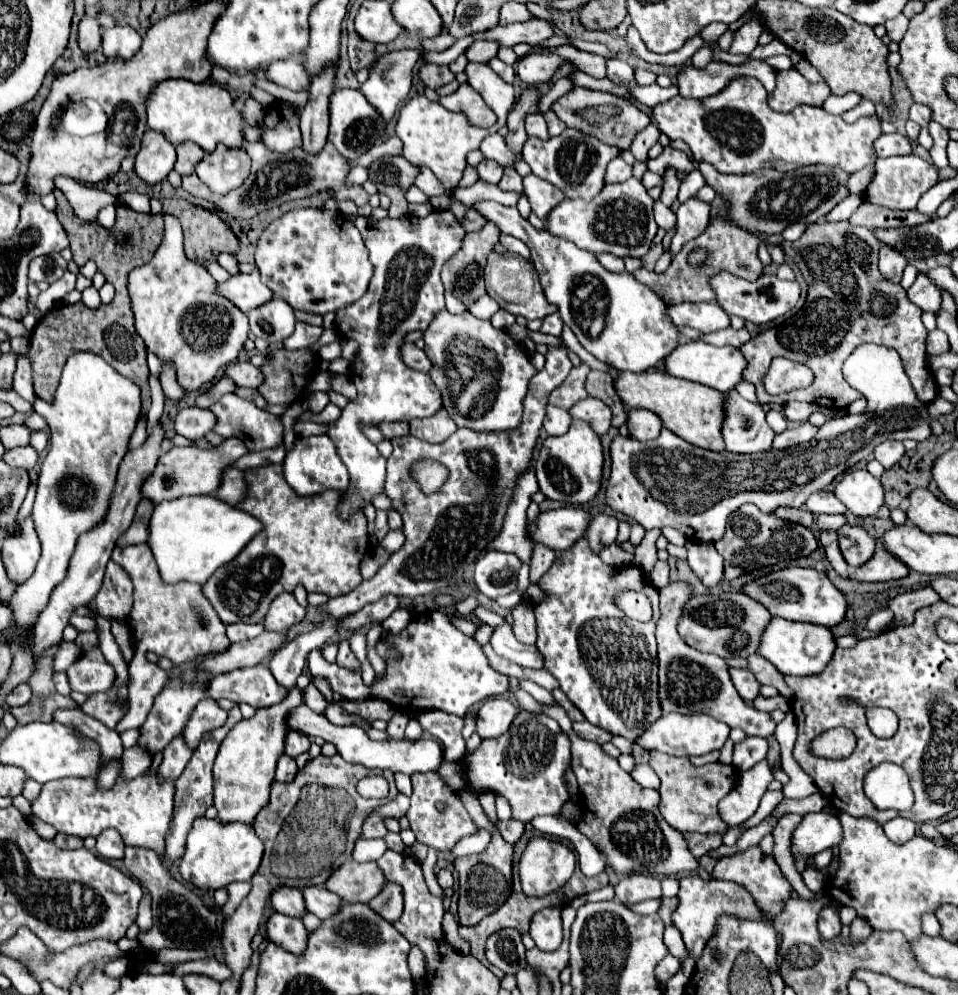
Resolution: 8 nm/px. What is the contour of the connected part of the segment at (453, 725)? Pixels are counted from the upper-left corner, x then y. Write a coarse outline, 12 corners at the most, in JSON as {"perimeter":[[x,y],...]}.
{"perimeter":[[440,710],[420,726],[444,746],[446,762],[466,754],[462,718]]}

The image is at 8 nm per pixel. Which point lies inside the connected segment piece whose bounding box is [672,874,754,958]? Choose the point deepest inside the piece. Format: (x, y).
(700, 902)

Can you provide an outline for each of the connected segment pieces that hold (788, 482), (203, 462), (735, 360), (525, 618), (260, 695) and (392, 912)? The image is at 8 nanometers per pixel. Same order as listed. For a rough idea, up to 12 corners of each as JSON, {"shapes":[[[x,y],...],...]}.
{"shapes":[[[860,344],[868,408],[806,444],[712,452],[610,444],[606,504],[718,542],[728,514],[800,508],[884,440],[932,436],[892,348]],[[172,448],[142,482],[150,502],[212,494],[248,448]],[[682,342],[666,374],[720,392],[742,380],[744,356],[732,346]],[[532,604],[512,610],[514,636],[524,644],[536,642]],[[266,664],[216,674],[206,692],[254,708],[286,694]],[[388,882],[370,906],[388,922],[402,914],[402,886]]]}

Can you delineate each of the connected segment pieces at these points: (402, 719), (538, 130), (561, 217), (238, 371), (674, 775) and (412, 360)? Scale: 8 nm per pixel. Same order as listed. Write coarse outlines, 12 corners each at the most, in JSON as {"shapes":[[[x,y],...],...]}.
{"shapes":[[[396,712],[386,728],[388,738],[402,740],[408,716]],[[542,114],[526,116],[526,132],[530,136],[548,138]],[[636,178],[566,198],[548,232],[582,250],[642,258],[658,226]],[[234,362],[226,376],[236,386],[258,388],[264,374],[252,362]],[[648,750],[660,812],[678,832],[724,834],[734,766]],[[416,344],[402,346],[408,368],[430,372],[432,362]]]}

